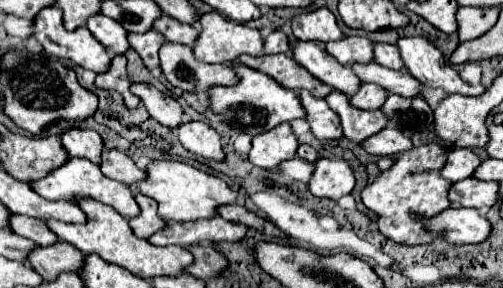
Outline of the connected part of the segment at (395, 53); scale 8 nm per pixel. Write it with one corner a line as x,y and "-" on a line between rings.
374,44
374,62
392,68
392,70
402,70
404,62
400,58
398,46
392,44

